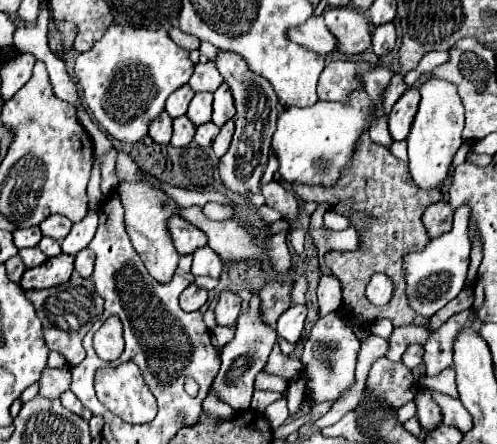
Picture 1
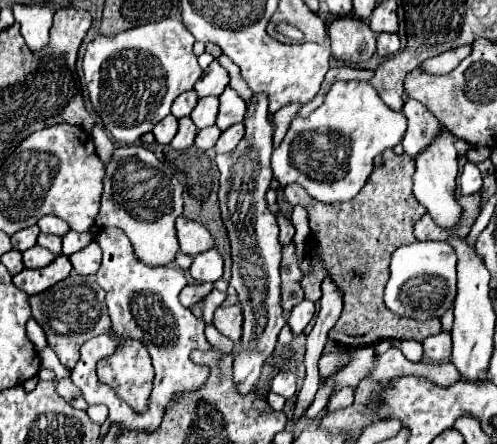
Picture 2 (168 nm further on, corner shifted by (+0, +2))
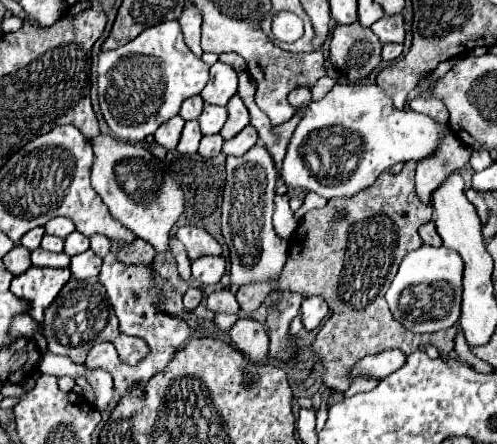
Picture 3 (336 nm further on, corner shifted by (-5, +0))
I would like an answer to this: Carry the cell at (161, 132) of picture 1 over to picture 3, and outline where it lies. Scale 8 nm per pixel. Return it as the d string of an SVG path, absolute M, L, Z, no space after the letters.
M175 116L171 118L169 122L161 124L155 132L155 142L161 144L163 148L171 150L171 148L177 148L177 142L179 142L179 136L181 136L181 130L183 130L183 118L181 116Z

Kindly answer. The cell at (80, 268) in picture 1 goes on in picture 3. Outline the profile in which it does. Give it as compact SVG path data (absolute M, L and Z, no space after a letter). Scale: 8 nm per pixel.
M87 250L87 252L73 256L69 268L71 268L71 274L75 278L87 280L87 278L93 278L101 272L101 258L93 250Z

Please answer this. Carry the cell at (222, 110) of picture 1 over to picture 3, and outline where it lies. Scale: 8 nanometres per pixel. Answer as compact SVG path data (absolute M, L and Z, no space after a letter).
M235 94L235 96L229 100L227 112L229 112L229 118L227 118L225 126L221 128L221 136L223 136L225 140L233 138L235 134L239 134L239 132L249 124L249 112L247 112L247 108L245 108L245 104L243 104L243 100L241 100L239 94Z

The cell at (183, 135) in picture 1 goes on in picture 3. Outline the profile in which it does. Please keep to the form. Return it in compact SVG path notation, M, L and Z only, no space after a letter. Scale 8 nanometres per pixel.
M197 120L185 122L185 128L183 128L183 132L181 132L181 140L179 140L177 150L179 150L181 154L193 154L193 152L197 152L201 136L203 136L203 134L201 134L201 130L199 130L199 122L197 122Z

